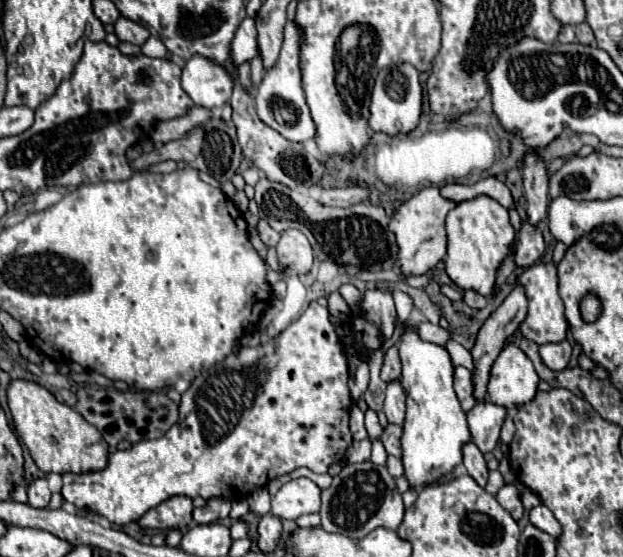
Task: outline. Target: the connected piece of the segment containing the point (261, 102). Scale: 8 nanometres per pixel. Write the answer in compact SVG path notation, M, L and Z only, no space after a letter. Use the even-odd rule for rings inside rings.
M287 21L285 25L285 41L281 49L281 57L273 69L269 69L257 89L255 95L255 111L263 123L279 131L289 141L307 141L315 137L315 123L309 115L309 107L305 103L305 93L301 87L301 67L299 67L299 45L301 33L295 21Z

